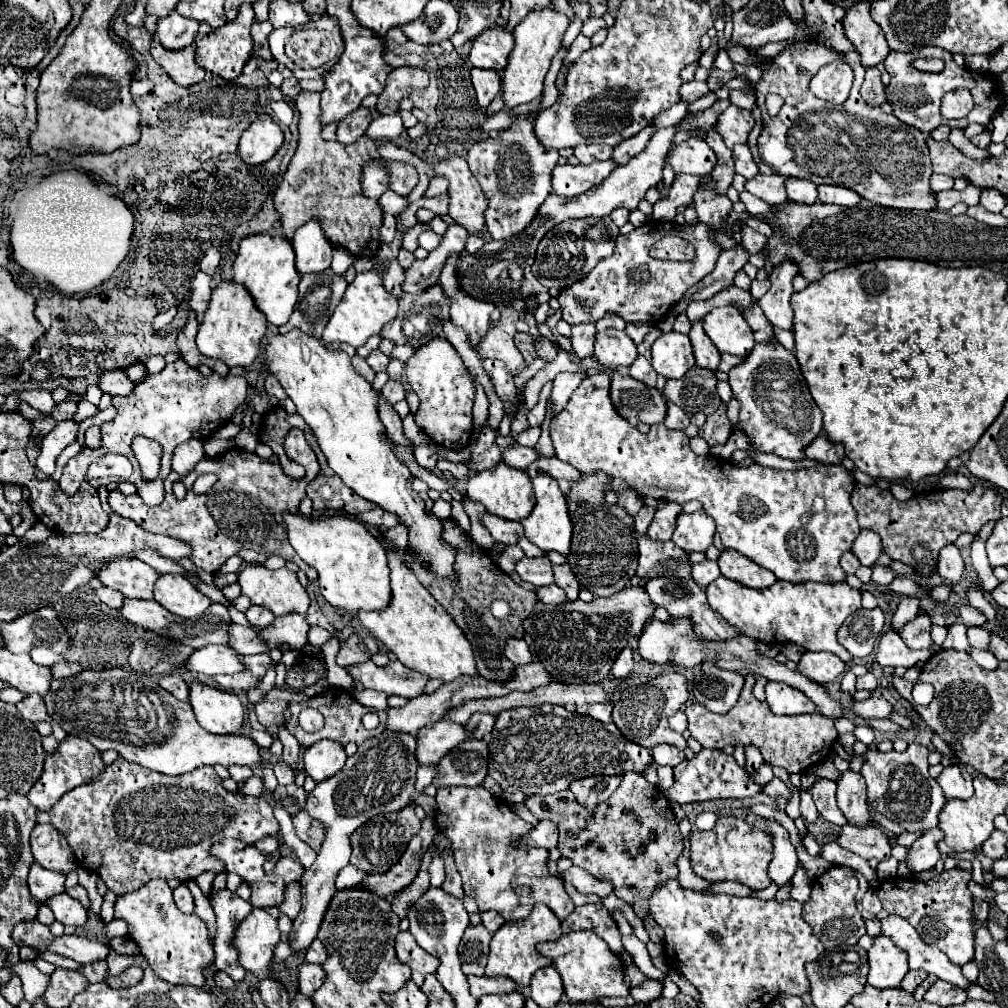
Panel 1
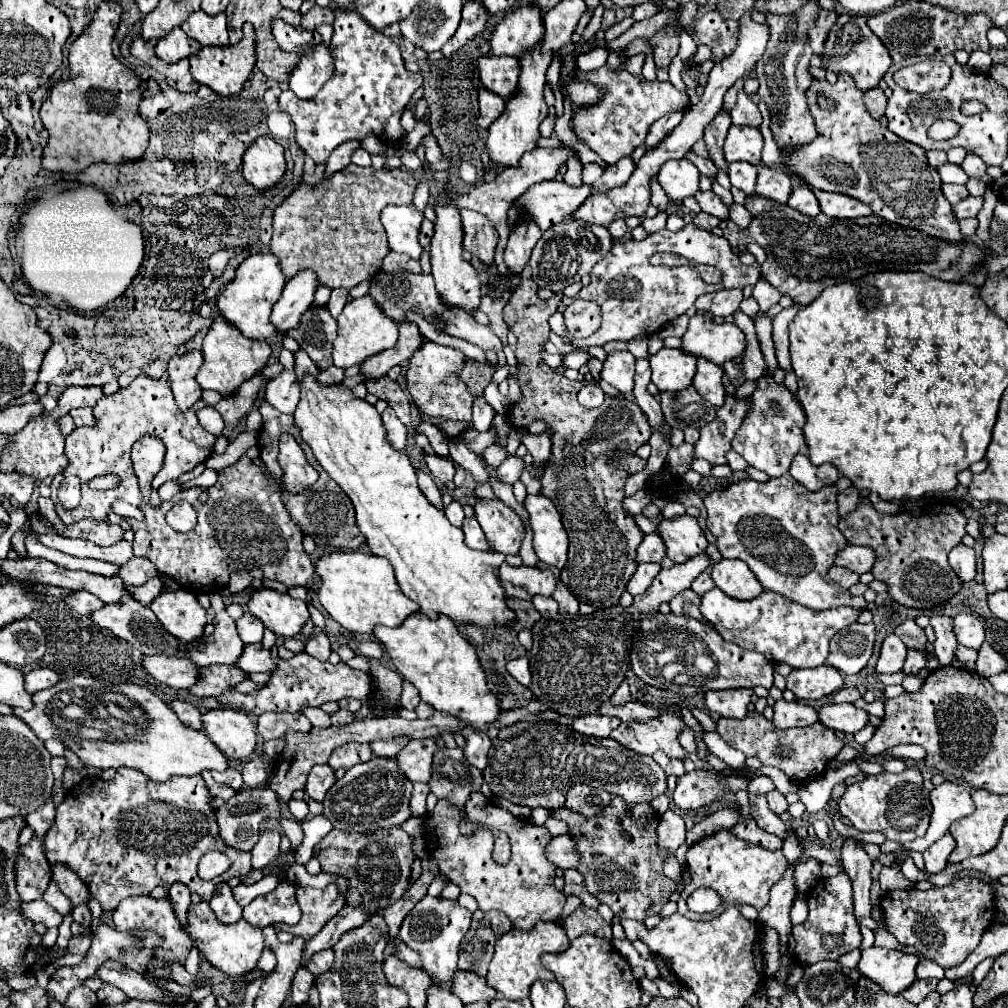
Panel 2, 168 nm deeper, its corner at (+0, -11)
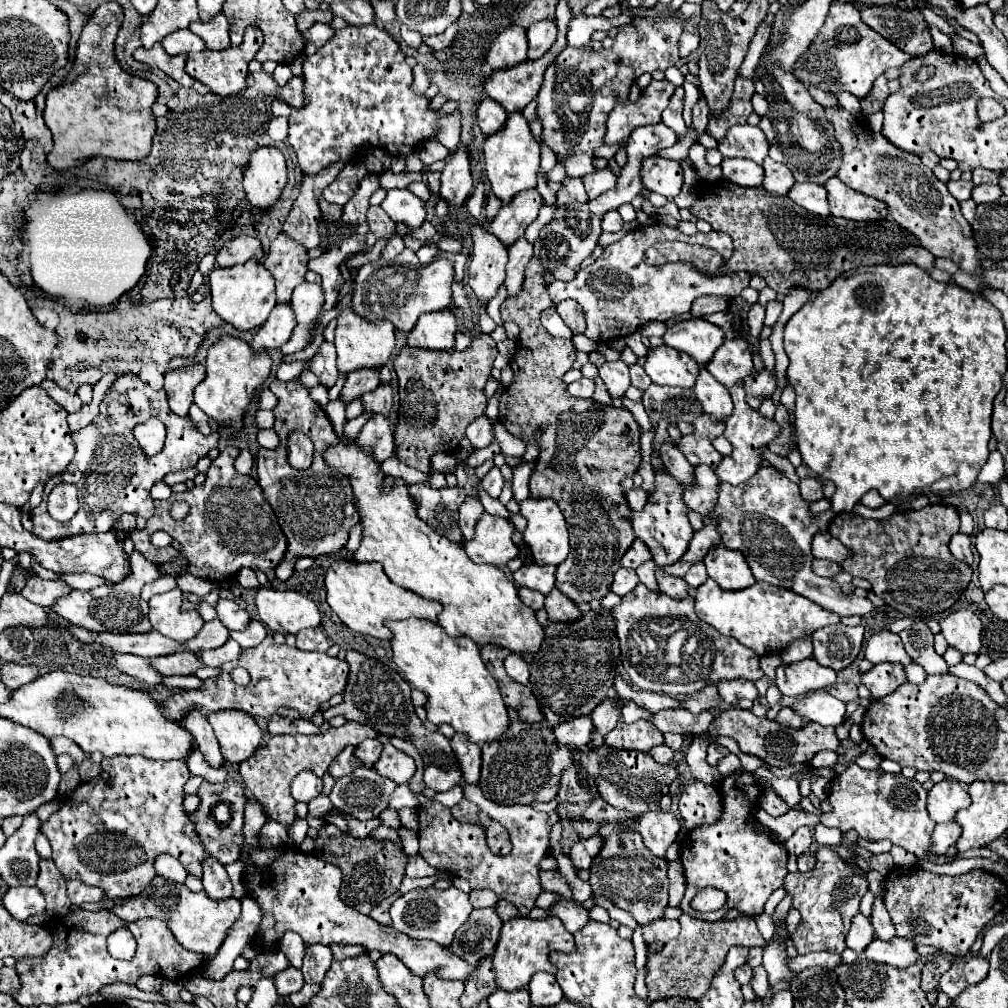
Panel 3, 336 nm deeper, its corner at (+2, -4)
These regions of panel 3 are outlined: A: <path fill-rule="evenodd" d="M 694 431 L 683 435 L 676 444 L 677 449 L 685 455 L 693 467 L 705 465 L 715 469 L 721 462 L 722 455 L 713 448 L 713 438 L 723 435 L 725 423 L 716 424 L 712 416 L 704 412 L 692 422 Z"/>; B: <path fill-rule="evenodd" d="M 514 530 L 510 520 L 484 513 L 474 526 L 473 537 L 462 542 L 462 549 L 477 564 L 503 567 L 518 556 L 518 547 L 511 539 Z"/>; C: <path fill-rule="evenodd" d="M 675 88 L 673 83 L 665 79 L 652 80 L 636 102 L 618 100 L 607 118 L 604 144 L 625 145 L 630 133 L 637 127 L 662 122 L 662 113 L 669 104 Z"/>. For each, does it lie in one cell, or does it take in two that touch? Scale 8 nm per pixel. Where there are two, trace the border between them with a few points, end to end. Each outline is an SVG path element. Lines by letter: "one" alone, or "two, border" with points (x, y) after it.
A: one
B: one
C: one

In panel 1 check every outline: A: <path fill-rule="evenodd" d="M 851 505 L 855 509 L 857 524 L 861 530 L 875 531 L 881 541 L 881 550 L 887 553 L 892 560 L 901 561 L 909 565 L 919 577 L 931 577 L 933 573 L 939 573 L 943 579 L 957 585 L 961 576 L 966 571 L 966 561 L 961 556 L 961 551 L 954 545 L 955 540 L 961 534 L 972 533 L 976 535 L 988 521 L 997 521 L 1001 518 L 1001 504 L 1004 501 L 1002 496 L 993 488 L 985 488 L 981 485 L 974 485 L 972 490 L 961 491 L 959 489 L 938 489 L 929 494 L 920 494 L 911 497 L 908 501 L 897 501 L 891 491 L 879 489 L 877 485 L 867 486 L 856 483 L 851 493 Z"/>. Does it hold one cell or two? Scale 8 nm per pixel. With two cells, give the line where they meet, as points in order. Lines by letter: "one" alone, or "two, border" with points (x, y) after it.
A: two, border (953, 544), (946, 544), (939, 551), (936, 571)

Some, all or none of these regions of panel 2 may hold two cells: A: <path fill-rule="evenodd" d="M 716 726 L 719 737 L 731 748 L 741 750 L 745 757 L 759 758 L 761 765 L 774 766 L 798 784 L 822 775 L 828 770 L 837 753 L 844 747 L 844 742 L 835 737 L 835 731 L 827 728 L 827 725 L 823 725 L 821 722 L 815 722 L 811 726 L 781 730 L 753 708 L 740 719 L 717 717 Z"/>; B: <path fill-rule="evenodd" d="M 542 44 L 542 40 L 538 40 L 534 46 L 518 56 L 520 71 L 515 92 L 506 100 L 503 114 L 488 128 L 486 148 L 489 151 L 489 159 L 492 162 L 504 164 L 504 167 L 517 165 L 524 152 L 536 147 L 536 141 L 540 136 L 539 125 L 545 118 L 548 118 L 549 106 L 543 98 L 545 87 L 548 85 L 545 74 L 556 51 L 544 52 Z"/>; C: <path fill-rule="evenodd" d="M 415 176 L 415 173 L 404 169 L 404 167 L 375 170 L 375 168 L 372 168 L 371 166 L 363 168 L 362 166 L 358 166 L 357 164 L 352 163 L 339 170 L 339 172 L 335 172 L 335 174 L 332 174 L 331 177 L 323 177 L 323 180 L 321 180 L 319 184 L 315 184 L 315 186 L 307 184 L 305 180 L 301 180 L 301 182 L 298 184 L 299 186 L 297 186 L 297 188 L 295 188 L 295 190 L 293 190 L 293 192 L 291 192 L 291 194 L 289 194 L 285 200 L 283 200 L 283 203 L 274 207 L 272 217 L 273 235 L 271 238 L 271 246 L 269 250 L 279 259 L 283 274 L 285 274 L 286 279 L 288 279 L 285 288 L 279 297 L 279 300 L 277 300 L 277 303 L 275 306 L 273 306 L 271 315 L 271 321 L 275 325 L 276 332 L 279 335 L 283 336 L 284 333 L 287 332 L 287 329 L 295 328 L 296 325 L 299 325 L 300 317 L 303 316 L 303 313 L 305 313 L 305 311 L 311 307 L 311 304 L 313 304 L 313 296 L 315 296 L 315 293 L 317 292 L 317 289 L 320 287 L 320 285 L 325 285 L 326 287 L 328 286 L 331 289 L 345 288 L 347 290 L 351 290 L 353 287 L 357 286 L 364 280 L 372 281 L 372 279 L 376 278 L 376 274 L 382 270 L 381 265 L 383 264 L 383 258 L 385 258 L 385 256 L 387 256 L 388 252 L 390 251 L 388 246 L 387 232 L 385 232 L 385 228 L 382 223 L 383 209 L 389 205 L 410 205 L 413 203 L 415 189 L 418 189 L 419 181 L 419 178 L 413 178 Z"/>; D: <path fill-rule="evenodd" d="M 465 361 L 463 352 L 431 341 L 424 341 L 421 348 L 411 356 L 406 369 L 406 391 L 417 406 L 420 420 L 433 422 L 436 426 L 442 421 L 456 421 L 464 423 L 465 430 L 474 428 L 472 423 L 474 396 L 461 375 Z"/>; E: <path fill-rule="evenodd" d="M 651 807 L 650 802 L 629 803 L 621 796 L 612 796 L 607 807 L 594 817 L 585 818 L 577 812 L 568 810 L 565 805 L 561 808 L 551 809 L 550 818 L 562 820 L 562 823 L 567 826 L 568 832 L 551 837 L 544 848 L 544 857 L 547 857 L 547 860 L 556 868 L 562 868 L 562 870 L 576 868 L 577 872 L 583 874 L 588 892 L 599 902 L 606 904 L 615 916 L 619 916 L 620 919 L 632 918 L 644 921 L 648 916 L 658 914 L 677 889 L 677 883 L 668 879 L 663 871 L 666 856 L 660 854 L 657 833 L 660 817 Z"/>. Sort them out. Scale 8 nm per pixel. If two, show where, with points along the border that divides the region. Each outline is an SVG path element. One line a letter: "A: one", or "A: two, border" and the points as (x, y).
A: one
B: one
C: two, border (288, 279), (299, 269), (310, 267), (315, 272), (320, 284)
D: one
E: two, border (566, 834), (574, 844), (573, 847), (577, 853), (576, 867)

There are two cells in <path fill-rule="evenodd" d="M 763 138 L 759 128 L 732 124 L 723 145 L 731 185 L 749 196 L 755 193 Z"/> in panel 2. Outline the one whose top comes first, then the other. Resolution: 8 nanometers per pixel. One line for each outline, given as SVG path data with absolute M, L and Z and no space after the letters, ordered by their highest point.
M732 124L723 145L725 160L729 164L744 161L759 166L762 161L763 138L759 128Z
M738 161L738 163L729 164L728 171L731 185L745 194L751 196L755 193L756 180L758 176L758 166Z

